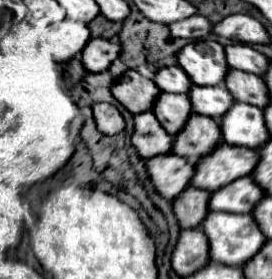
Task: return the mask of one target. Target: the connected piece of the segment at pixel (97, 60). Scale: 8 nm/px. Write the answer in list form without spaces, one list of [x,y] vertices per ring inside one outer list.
[[[91,39],[81,53],[81,65],[91,73],[105,71],[111,65],[111,61],[117,57],[117,53],[119,47],[109,39]]]

